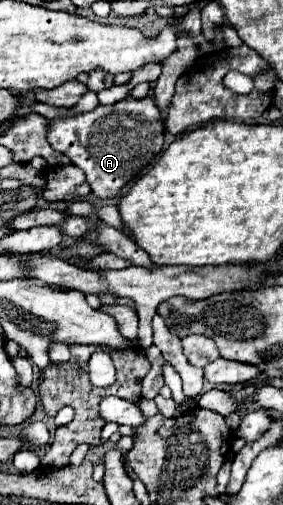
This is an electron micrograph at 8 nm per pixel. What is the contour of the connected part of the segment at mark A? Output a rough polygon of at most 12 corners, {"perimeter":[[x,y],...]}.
{"perimeter":[[152,96],[50,120],[48,142],[116,198],[160,154]]}

